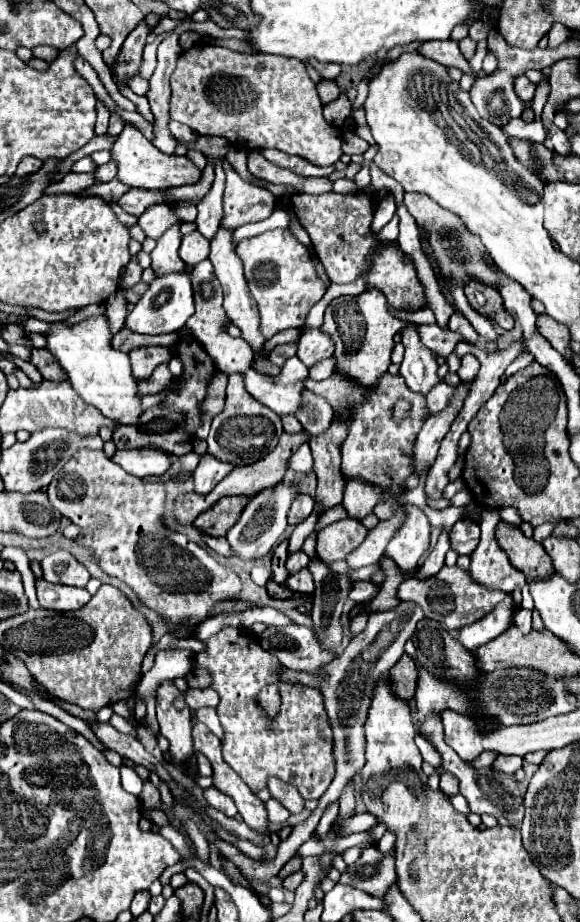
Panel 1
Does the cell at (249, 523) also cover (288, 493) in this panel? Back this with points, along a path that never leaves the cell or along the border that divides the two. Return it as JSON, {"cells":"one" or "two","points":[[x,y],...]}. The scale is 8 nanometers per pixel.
{"cells":"one","points":[[271,502]]}

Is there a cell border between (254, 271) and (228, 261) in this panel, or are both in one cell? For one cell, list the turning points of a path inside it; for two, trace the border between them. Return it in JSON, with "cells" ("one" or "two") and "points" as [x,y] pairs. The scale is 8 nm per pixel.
{"cells":"two","points":[[237,245],[237,255],[240,257],[241,263],[243,263],[243,273],[248,290],[256,301],[259,310],[259,326]]}

